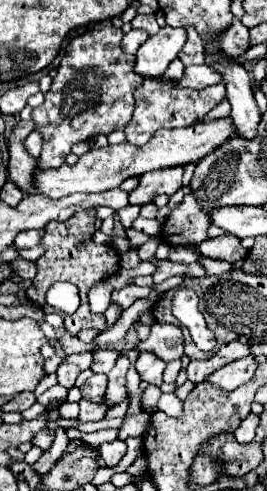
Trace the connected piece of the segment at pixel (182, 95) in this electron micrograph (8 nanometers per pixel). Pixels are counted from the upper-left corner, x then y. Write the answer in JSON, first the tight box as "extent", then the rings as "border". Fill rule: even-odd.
{"extent":[124,79,224,145],"border":[[[144,79],[144,83],[136,89],[136,107],[132,119],[124,127],[126,143],[130,145],[144,145],[158,129],[174,129],[174,127],[188,127],[210,113],[222,99],[224,99],[224,85],[212,85],[206,89],[184,89],[174,83],[174,79]]]}

